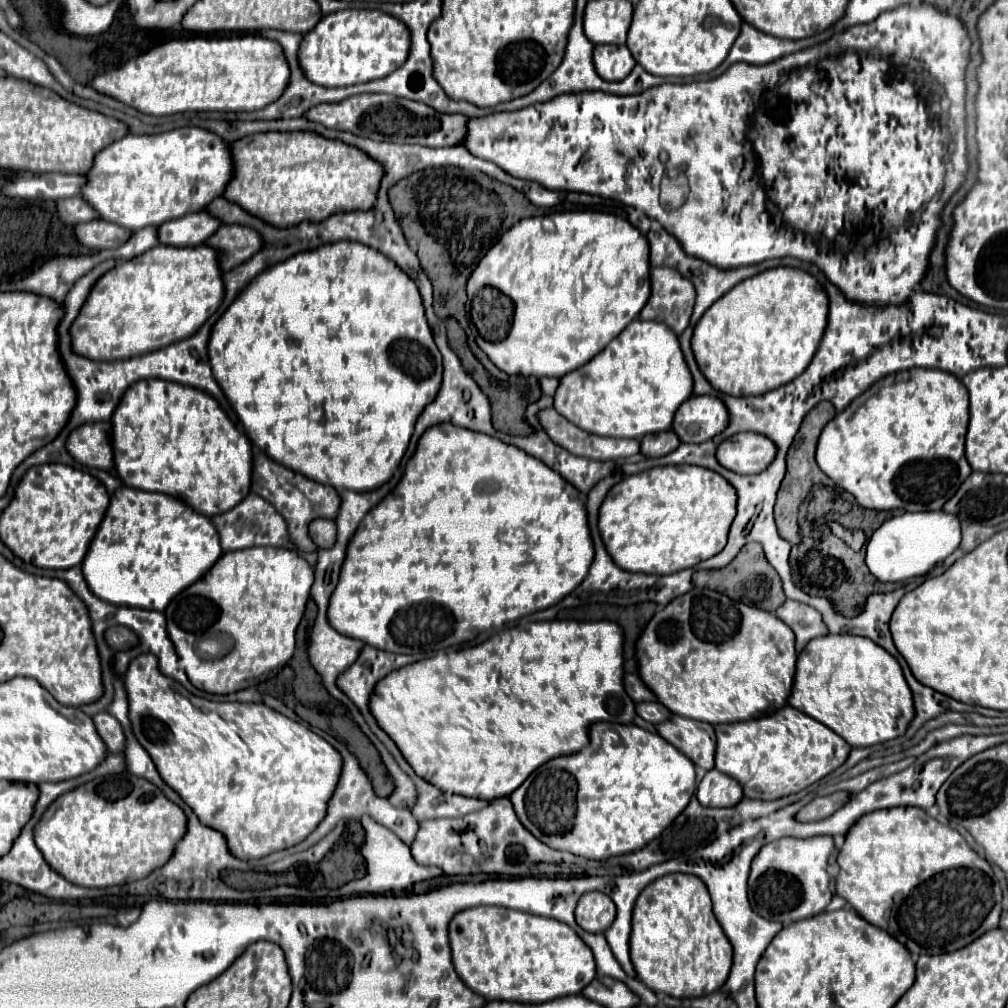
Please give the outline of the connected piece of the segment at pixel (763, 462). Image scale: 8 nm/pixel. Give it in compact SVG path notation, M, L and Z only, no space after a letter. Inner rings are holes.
M740 432L724 440L716 450L716 460L736 474L758 474L762 472L776 454L776 446L754 432Z

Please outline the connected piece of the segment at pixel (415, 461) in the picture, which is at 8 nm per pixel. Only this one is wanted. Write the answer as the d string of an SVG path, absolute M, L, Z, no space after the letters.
M438 424L420 436L396 490L368 512L350 538L326 616L340 634L386 652L436 652L472 640L474 630L496 628L558 604L586 578L592 558L586 508L574 486L516 446Z

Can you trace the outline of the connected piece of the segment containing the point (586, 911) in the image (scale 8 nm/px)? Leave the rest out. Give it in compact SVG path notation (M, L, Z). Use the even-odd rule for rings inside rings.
M586 892L578 900L576 922L586 932L604 932L616 918L614 902L602 892Z

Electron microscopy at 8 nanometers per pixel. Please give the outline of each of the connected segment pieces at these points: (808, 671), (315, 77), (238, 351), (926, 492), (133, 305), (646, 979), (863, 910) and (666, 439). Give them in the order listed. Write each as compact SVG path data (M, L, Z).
M826 634L810 640L798 654L788 704L834 730L852 748L862 748L906 732L910 718L914 718L910 694L900 664L884 648L864 636Z
M340 10L328 14L308 34L298 48L298 64L304 76L324 88L352 86L384 78L408 56L410 32L390 14L380 10Z
M334 242L320 246L318 250L294 254L294 258L288 258L286 262L280 262L278 266L258 274L258 278L254 278L238 294L238 298L212 326L208 358L218 386L232 404L244 428L244 434L256 448L260 448L264 454L270 454L270 458L274 458L276 462L282 462L282 466L290 466L290 470L298 470L298 474L314 478L314 482L356 492L374 490L390 480L408 448L418 414L426 408L426 404L430 404L430 400L434 400L434 394L438 394L438 386L442 382L442 356L432 340L418 288L404 270L398 270L398 266L390 262L390 258L358 242Z
M910 368L910 370L902 370L902 372L894 372L886 378L882 378L878 384L870 386L864 394L860 394L846 410L842 410L840 414L836 414L826 428L822 430L820 438L818 438L818 448L816 448L816 462L820 466L820 470L830 476L834 480L834 484L838 484L840 488L844 488L846 492L850 492L856 502L862 508L874 508L874 510L908 510L908 512L920 512L920 510L940 510L944 506L944 502L948 498L952 498L952 494L958 490L958 486L968 478L968 474L972 472L970 464L964 458L964 436L966 436L966 428L968 428L968 390L966 386L954 378L954 374L944 372L944 370L930 370L930 368Z
M206 244L186 248L154 246L128 262L120 262L116 268L108 270L104 276L96 280L86 302L80 308L80 314L70 326L74 346L72 350L96 362L126 360L154 352L158 348L168 346L170 342L186 338L186 334L194 334L194 330L198 330L198 326L202 326L218 310L222 296L224 296L222 272L218 268L214 250L210 250Z
M666 874L648 884L632 912L630 958L636 976L654 992L700 998L718 990L732 966L732 946L714 918L706 886L692 874Z
M886 808L874 814L864 814L846 832L836 862L840 866L836 894L842 896L866 922L886 932L894 932L890 936L902 942L914 960L922 954L960 950L984 932L998 928L1002 896L994 894L996 878L990 864L966 844L960 832L930 818L922 808Z
M666 430L666 432L644 436L640 440L640 452L650 458L660 458L660 456L674 452L678 448L678 444L680 444L678 438L674 438L674 434L670 434L670 430Z

